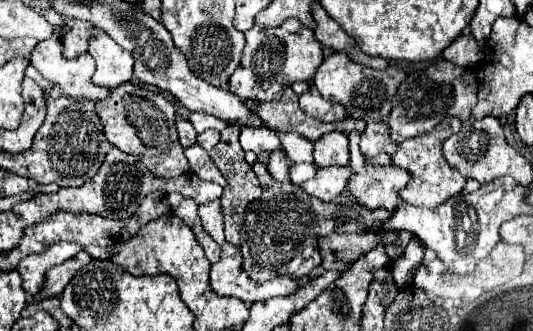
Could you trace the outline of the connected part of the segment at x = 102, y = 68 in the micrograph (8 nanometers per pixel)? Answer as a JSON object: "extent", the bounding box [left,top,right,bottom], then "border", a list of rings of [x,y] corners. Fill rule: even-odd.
{"extent":[87,33,133,89],"border":[[[105,33],[93,35],[93,39],[89,39],[89,51],[87,53],[97,63],[97,71],[93,75],[95,85],[111,89],[111,87],[119,87],[121,83],[127,83],[133,77],[131,53],[121,49]]]}

